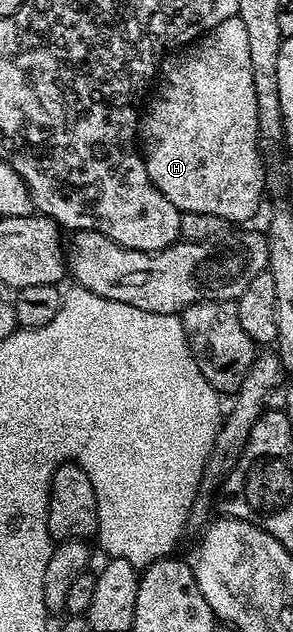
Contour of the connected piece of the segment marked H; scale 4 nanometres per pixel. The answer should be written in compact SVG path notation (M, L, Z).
M239 16L223 19L210 33L166 56L159 66L156 85L153 98L152 93L148 98L149 106L147 101L139 117L139 145L151 183L182 213L203 212L219 216L225 223L252 222L249 220L261 205L261 193L266 192L267 169L261 166L263 158L257 149L255 83L251 79L251 50L243 19Z

